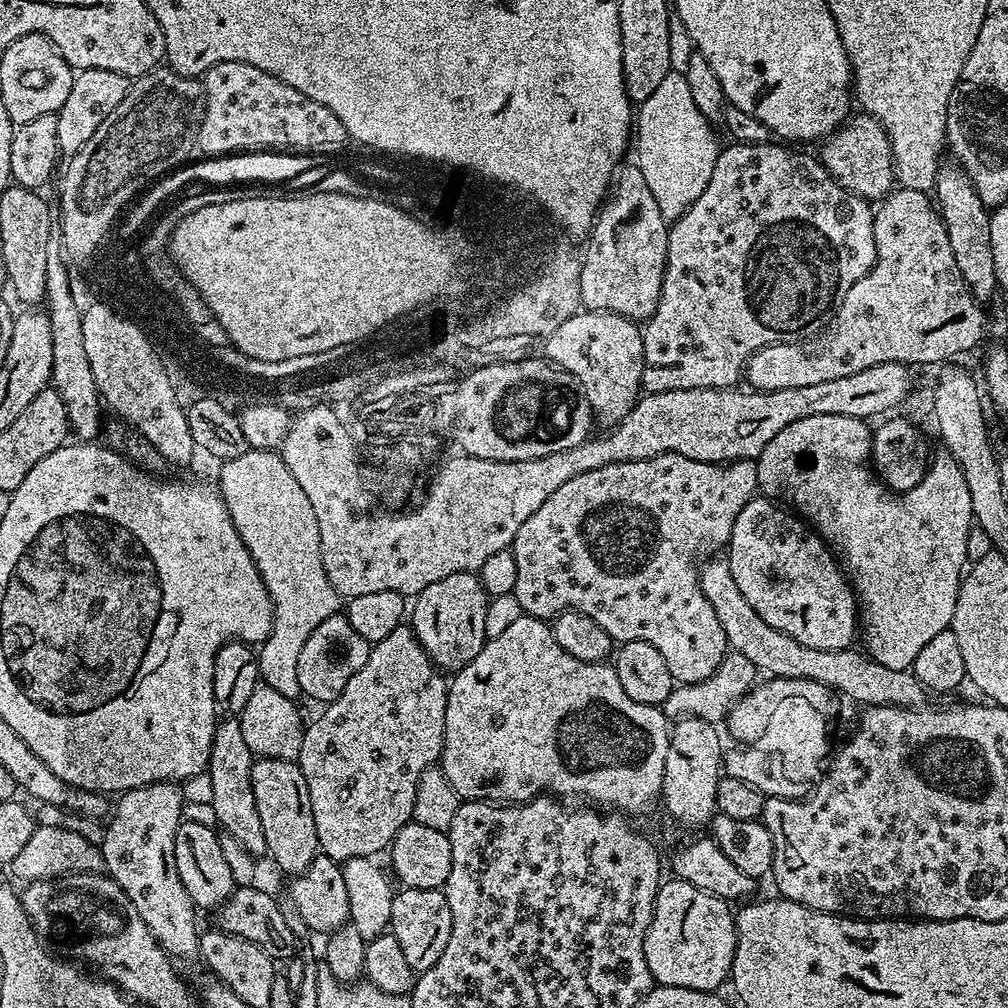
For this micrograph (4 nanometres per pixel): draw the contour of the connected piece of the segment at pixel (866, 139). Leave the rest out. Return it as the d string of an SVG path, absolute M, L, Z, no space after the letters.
M853 115L839 134L827 137L822 144L824 149L818 152L818 156L824 167L828 169L828 173L847 192L853 192L855 196L860 196L869 202L879 202L893 191L896 180L896 162L892 158L892 143L884 127L873 116L859 115Z

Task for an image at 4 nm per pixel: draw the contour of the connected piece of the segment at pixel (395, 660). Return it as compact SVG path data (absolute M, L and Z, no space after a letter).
M398 627L390 634L386 634L386 638L382 638L382 642L371 645L366 658L366 666L362 666L362 670L358 670L358 674L354 674L354 678L350 678L350 682L346 682L346 690L342 690L339 698L331 701L325 707L328 709L313 724L309 723L305 727L298 763L306 778L306 786L310 790L310 806L314 810L314 826L320 843L319 851L323 855L329 856L331 860L337 862L345 862L359 856L375 857L375 852L380 852L383 848L385 851L389 847L390 841L398 834L400 827L409 823L410 814L414 810L416 786L420 782L420 776L426 768L433 767L441 759L444 751L444 719L448 701L448 684L443 678L445 679L441 669L432 663L432 660L425 654L424 648L416 641L411 627Z

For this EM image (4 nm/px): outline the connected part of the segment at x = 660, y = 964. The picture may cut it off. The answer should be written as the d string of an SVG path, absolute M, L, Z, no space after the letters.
M671 878L656 892L656 905L651 905L650 913L652 915L652 921L648 926L648 933L644 939L644 953L646 954L646 966L650 966L650 974L653 981L657 985L666 988L689 988L690 990L698 990L699 992L716 992L719 989L719 984L729 979L732 962L734 960L734 950L736 949L736 917L733 909L731 908L729 901L720 900L717 896L712 896L709 892L703 892L698 890L694 886L690 886L685 880L679 878Z

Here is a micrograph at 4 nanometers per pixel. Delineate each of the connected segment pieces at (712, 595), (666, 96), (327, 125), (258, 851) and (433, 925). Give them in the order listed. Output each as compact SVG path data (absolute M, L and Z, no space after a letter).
M712 558L705 568L699 569L700 589L702 594L706 594L706 602L710 602L714 614L718 617L718 622L728 639L728 647L733 653L749 659L753 666L761 673L767 674L772 678L782 680L799 680L801 682L818 682L824 688L841 692L844 696L849 696L852 700L857 700L860 706L875 706L877 708L918 708L925 703L926 689L916 680L916 676L910 670L890 670L890 666L882 666L878 661L863 651L849 650L814 650L814 646L802 646L802 642L794 642L790 634L782 634L774 626L770 626L746 602L746 594L738 590L738 586L732 577L732 571L727 559Z
M680 70L668 72L658 89L639 105L636 114L636 164L668 222L674 222L684 215L713 176L720 142L717 142L712 128L711 121L695 105L689 83Z
M218 62L204 73L202 83L204 86L204 117L200 123L200 133L196 136L196 143L199 151L204 151L203 155L205 157L221 157L233 153L249 153L257 150L295 150L301 154L340 152L344 148L344 143L349 143L350 137L346 126L342 126L342 122L338 122L338 114L334 114L334 110L326 110L326 106L322 106L322 102L314 102L314 98L306 98L306 94L294 90L294 86L286 86L286 82L266 74L266 70L258 70L258 66L250 66L246 62Z
M232 716L226 719L228 720L223 719L217 723L206 769L213 787L210 812L213 812L231 839L239 842L254 858L260 858L260 855L263 857L267 853L267 848L265 834L261 829L257 807L254 803L252 784L254 757L246 743L246 738L242 735L239 719Z
M404 888L392 897L393 910L390 933L402 946L413 973L419 974L430 970L442 958L442 950L446 950L446 942L450 942L452 919L450 918L450 902L438 888L422 890L421 888Z

